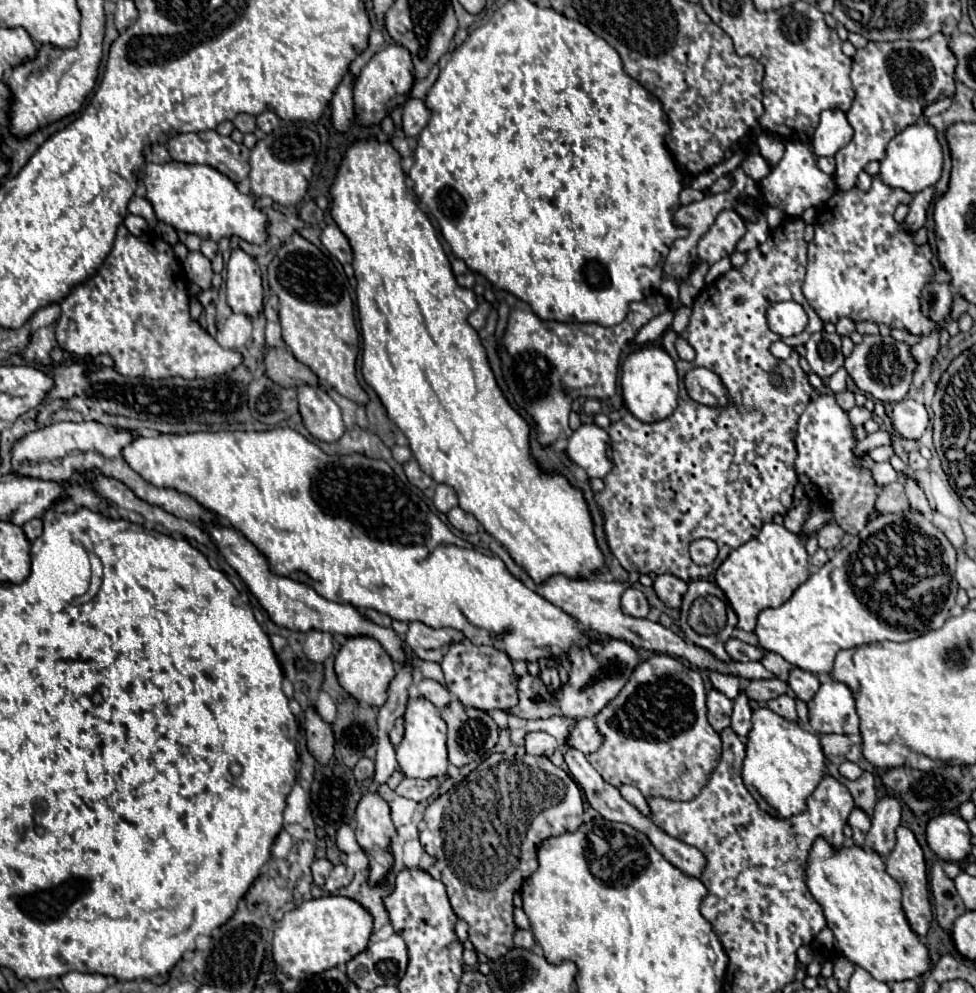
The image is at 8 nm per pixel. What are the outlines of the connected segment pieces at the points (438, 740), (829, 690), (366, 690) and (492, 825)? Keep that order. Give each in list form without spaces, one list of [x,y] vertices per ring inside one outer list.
[[[419,697],[417,701],[409,701],[405,709],[405,737],[395,747],[395,757],[399,763],[399,771],[409,779],[433,779],[443,777],[449,767],[447,759],[447,725],[443,723],[439,711],[433,703]]]
[[[839,681],[821,683],[819,691],[807,703],[809,725],[815,733],[858,734],[860,719],[855,713],[855,699],[851,689]]]
[[[349,637],[335,657],[335,671],[341,687],[359,703],[381,707],[387,701],[387,687],[395,677],[395,665],[379,641],[371,637]]]
[[[493,753],[461,783],[427,807],[425,829],[419,839],[423,849],[437,859],[429,867],[429,875],[447,887],[455,915],[469,925],[469,941],[475,945],[475,951],[487,955],[487,959],[497,959],[513,947],[517,929],[513,923],[513,893],[519,891],[523,879],[535,871],[537,845],[551,835],[575,831],[575,827],[583,823],[581,817],[581,791],[567,771],[555,767],[547,757],[533,757],[527,753],[525,757],[511,759],[505,759],[505,753]]]

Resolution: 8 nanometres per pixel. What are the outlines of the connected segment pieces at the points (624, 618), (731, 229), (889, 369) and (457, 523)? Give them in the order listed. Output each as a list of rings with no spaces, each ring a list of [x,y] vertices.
[[[631,571],[627,581],[623,583],[605,583],[599,579],[567,579],[563,575],[555,575],[551,577],[545,585],[537,585],[537,593],[543,595],[547,601],[551,601],[555,607],[563,609],[565,613],[569,613],[571,617],[575,617],[585,629],[591,629],[595,633],[603,633],[607,637],[613,639],[623,639],[629,645],[633,645],[635,649],[647,649],[647,651],[655,651],[655,653],[667,653],[673,657],[681,657],[687,659],[691,665],[697,665],[699,669],[717,669],[717,671],[727,671],[733,675],[739,675],[743,679],[771,679],[775,677],[773,673],[769,673],[761,663],[731,663],[725,665],[721,661],[717,661],[709,651],[683,641],[679,635],[675,635],[671,629],[663,627],[661,623],[649,621],[649,619],[637,619],[631,617],[627,613],[623,613],[621,609],[621,595],[625,593],[627,587],[631,587],[633,583],[638,582],[640,573]]]
[[[733,209],[721,211],[711,225],[711,229],[699,241],[699,257],[709,265],[717,263],[723,257],[729,257],[739,239],[745,235],[745,221]]]
[[[865,335],[863,341],[855,345],[853,353],[845,359],[845,369],[861,391],[871,393],[875,399],[881,399],[883,403],[897,403],[905,399],[905,395],[911,389],[915,361],[909,353],[909,345],[889,337],[889,351],[887,351],[887,341],[881,335]]]
[[[453,507],[453,509],[447,513],[447,519],[449,519],[449,523],[451,523],[455,529],[459,529],[459,531],[463,531],[463,533],[477,533],[479,521],[477,521],[473,515],[465,513],[461,507]]]

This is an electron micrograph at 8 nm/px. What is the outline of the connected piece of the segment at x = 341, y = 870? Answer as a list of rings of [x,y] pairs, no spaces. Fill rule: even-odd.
[[[341,863],[341,865],[333,867],[333,871],[331,871],[331,875],[327,877],[327,883],[325,883],[323,889],[327,889],[329,893],[337,893],[337,889],[345,887],[345,885],[351,881],[351,877],[353,877],[351,869],[347,869],[347,867]]]

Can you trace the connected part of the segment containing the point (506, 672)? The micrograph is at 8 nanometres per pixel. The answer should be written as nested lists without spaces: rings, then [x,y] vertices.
[[[465,639],[449,647],[447,655],[441,661],[441,669],[445,673],[445,683],[449,693],[453,693],[465,707],[477,707],[483,711],[489,709],[507,711],[519,701],[513,663],[507,659],[503,651],[497,651],[493,647],[479,647]]]

